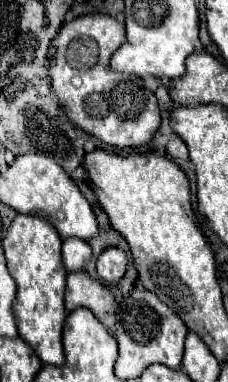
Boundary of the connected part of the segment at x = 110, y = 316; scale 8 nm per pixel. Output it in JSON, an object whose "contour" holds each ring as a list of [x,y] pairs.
{"contour":[[[85,270],[69,272],[67,276],[67,292],[65,292],[65,308],[71,312],[73,308],[87,306],[99,318],[101,324],[113,328],[117,302],[113,290],[99,280],[91,278]]]}

